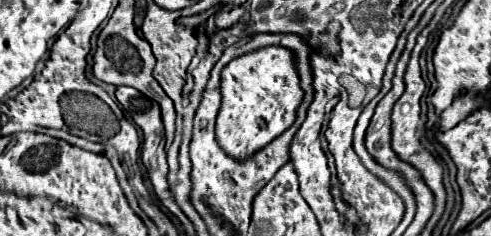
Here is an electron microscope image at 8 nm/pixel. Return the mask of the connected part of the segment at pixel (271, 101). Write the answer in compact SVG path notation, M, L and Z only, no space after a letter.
M269 46L231 60L221 72L223 104L217 116L217 140L233 158L245 158L295 122L295 110L301 104L303 90L293 64L293 52L281 46Z

